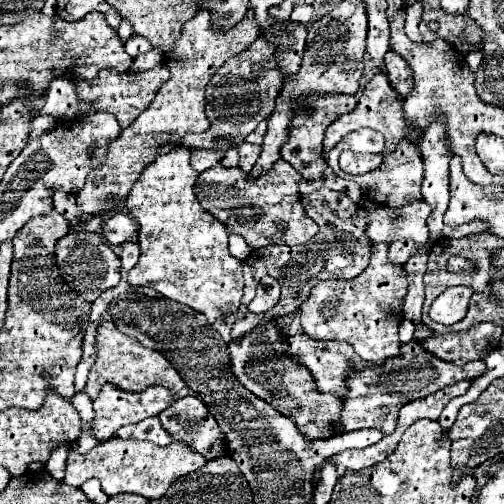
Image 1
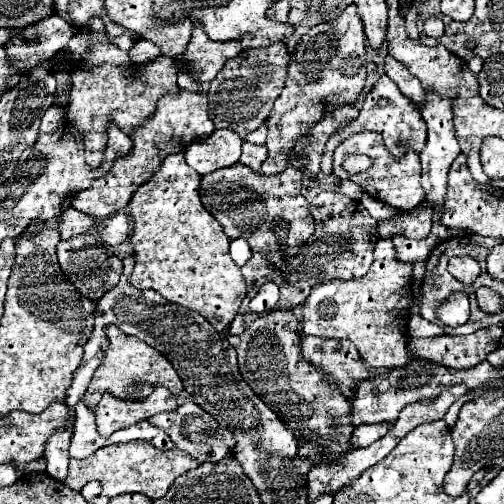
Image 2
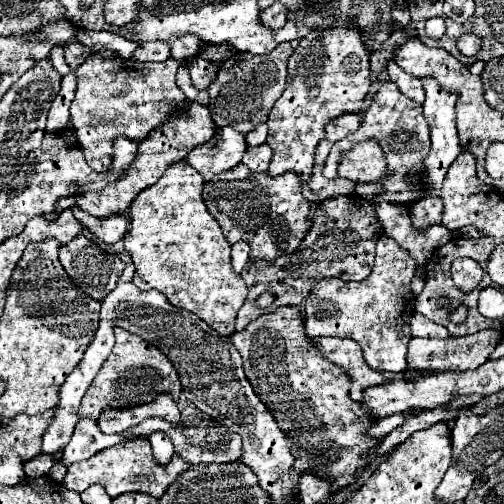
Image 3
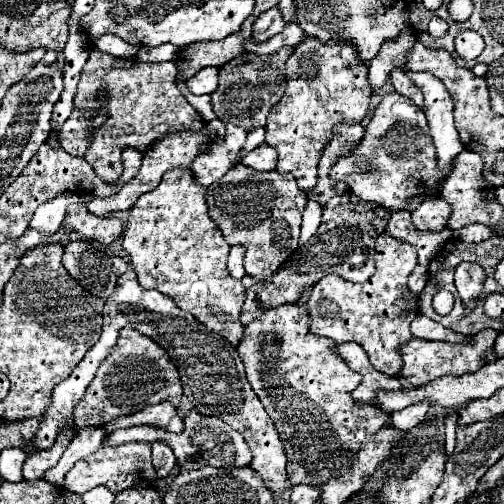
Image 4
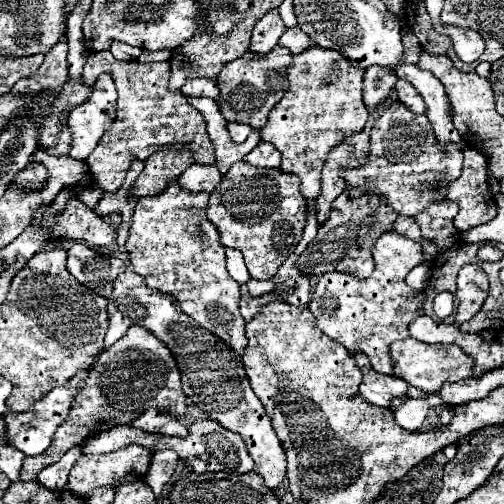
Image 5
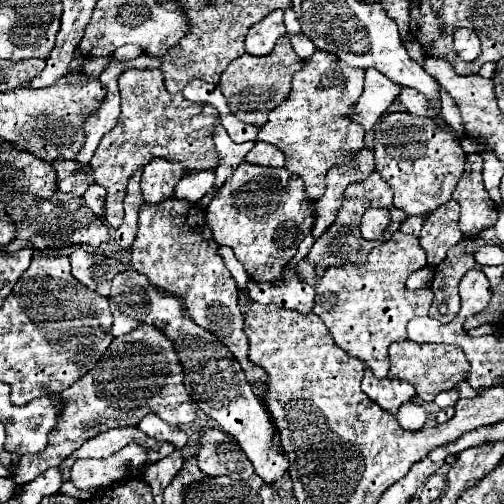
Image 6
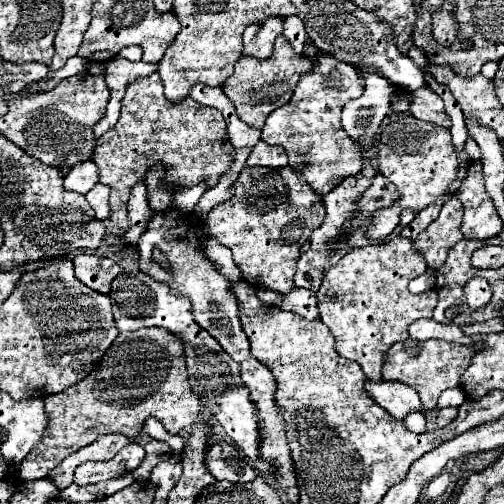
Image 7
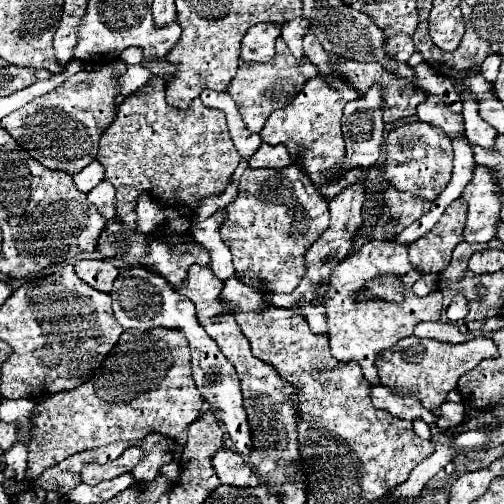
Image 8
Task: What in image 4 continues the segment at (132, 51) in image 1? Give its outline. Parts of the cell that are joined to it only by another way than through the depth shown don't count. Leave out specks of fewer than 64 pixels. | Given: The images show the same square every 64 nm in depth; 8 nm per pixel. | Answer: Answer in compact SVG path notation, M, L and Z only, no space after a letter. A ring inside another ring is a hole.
M162 44L158 47L140 46L136 56L137 60L152 63L166 62L166 60L174 60L174 58L176 58L176 46L172 46L172 44Z

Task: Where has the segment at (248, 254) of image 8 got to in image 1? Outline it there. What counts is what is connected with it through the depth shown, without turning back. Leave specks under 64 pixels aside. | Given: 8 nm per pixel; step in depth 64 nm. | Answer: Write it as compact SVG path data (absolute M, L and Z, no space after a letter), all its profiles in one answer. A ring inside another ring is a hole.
M278 160L274 168L260 178L250 178L240 170L216 166L200 174L196 182L196 196L198 202L224 226L228 226L230 232L240 234L252 250L268 246L268 244L306 244L316 232L318 224L306 216L298 192L302 176L284 160Z

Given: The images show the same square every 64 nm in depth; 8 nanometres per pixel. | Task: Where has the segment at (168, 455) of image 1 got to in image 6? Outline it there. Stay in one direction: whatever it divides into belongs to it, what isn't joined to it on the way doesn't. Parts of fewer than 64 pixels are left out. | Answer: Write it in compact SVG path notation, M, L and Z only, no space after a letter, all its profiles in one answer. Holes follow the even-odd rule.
M128 444L120 452L102 460L76 460L72 466L72 482L80 490L106 486L126 478L138 478L146 466L146 450L140 444Z

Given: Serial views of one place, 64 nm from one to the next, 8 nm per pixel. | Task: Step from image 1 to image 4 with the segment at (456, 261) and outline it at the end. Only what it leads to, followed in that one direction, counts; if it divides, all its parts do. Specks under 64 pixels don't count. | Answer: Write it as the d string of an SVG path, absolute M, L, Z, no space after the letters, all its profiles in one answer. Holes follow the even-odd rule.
M462 262L454 272L454 284L464 302L464 312L470 312L483 290L486 274L481 266L476 263Z

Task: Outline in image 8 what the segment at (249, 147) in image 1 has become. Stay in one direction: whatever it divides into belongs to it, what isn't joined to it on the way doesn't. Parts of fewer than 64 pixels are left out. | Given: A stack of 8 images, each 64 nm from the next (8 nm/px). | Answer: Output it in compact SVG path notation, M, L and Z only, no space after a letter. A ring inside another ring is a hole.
M262 144L250 160L252 168L286 168L290 164L292 164L292 160L290 160L288 148L270 146L270 144Z

